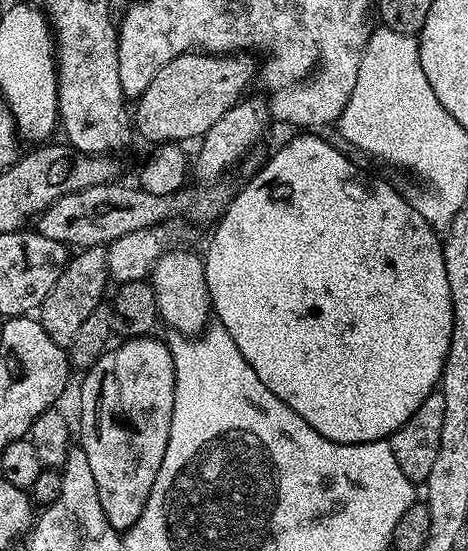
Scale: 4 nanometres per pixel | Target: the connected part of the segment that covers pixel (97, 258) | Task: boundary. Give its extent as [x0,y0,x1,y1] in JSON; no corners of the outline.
[37,246,109,347]

